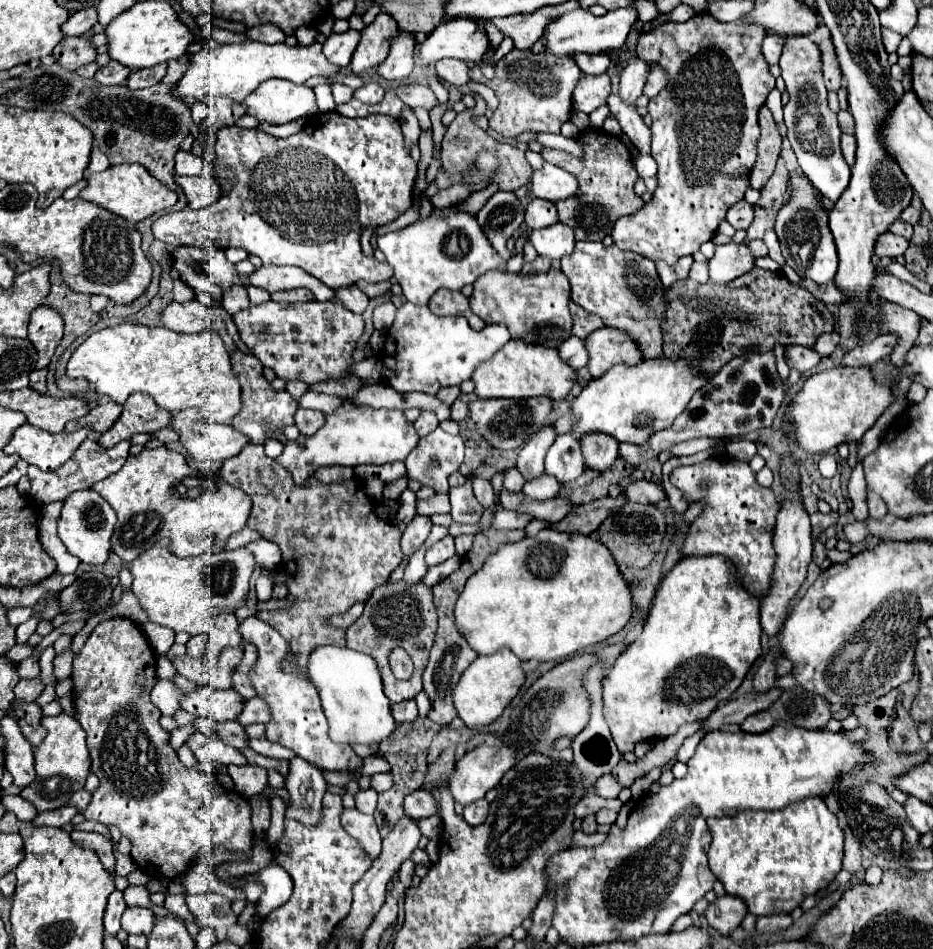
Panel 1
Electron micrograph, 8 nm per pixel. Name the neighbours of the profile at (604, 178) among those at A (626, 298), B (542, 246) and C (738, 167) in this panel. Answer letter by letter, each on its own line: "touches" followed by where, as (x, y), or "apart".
A: touches (588, 241)
B: touches (568, 228)
C: touches (626, 215)

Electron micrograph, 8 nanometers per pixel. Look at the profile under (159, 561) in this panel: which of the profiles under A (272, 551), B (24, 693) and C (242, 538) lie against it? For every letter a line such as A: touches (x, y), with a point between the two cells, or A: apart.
A: touches (252, 555)
B: apart
C: touches (234, 549)

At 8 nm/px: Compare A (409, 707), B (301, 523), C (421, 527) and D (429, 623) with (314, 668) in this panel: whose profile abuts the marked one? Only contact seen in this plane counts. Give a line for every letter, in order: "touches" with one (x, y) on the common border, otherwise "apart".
A: touches (392, 715)
B: touches (316, 647)
C: apart
D: touches (377, 667)

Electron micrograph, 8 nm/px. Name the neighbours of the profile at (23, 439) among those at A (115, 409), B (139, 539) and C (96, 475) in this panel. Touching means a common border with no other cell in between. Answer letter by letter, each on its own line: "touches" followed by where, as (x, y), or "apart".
A: touches (82, 427)
B: apart
C: touches (66, 461)

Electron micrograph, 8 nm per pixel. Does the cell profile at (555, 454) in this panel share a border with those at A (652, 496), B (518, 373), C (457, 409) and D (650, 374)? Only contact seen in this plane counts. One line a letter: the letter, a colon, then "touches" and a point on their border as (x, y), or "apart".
A: apart
B: apart
C: apart
D: touches (574, 437)

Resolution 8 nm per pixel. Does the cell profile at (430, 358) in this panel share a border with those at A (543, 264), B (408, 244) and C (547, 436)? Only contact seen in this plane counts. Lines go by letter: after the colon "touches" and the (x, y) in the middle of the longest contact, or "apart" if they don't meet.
A: apart
B: touches (416, 303)
C: apart

